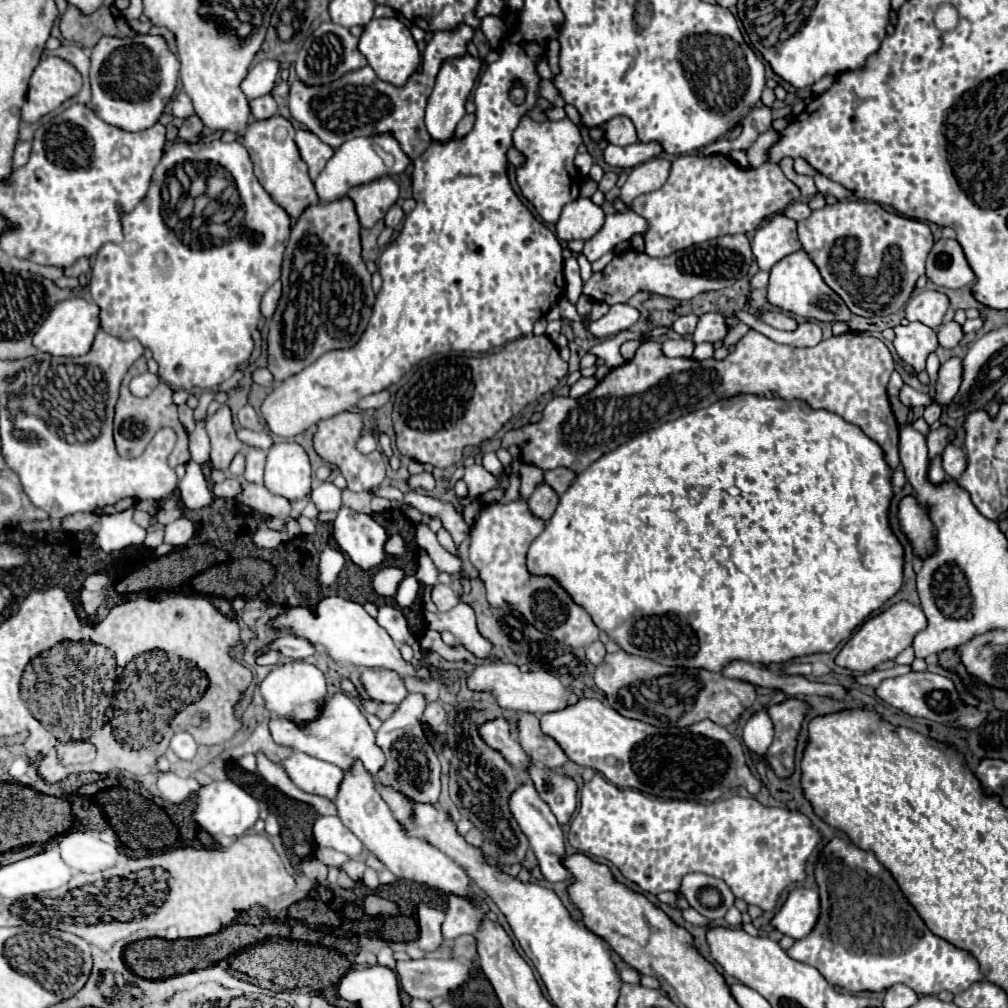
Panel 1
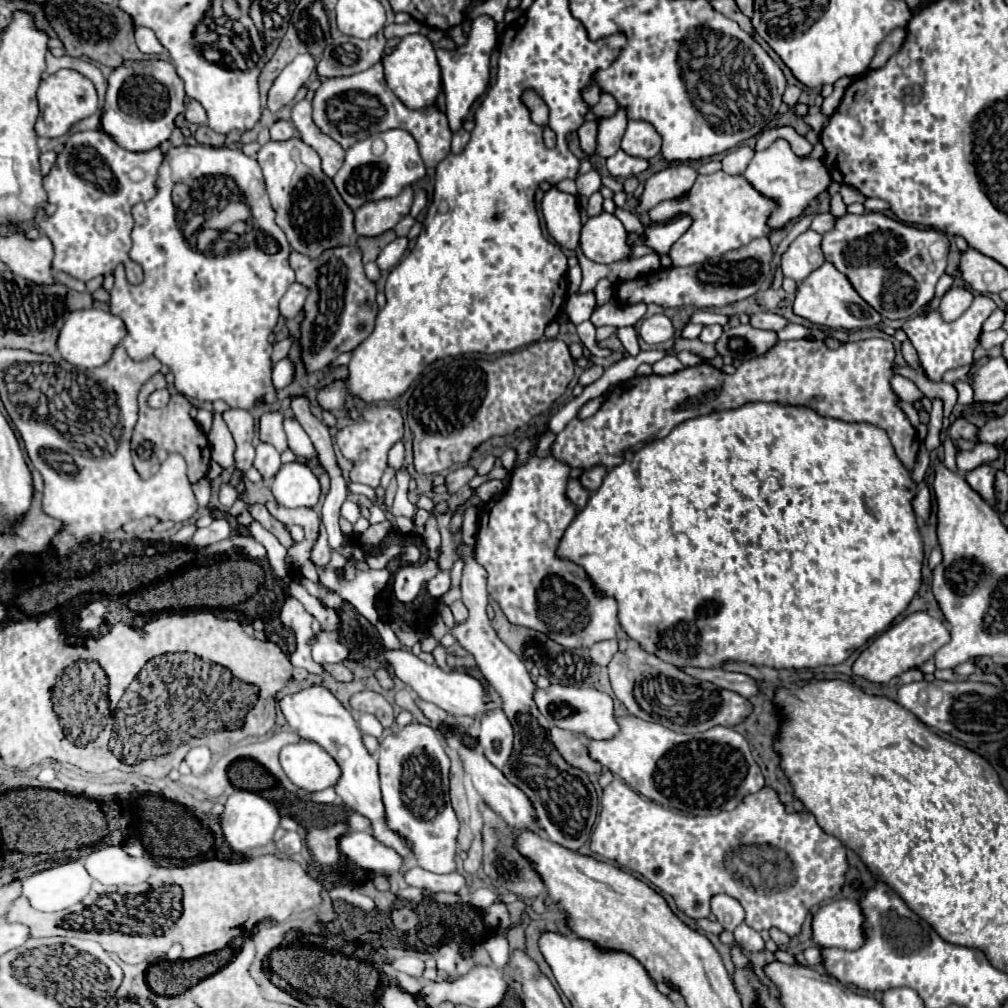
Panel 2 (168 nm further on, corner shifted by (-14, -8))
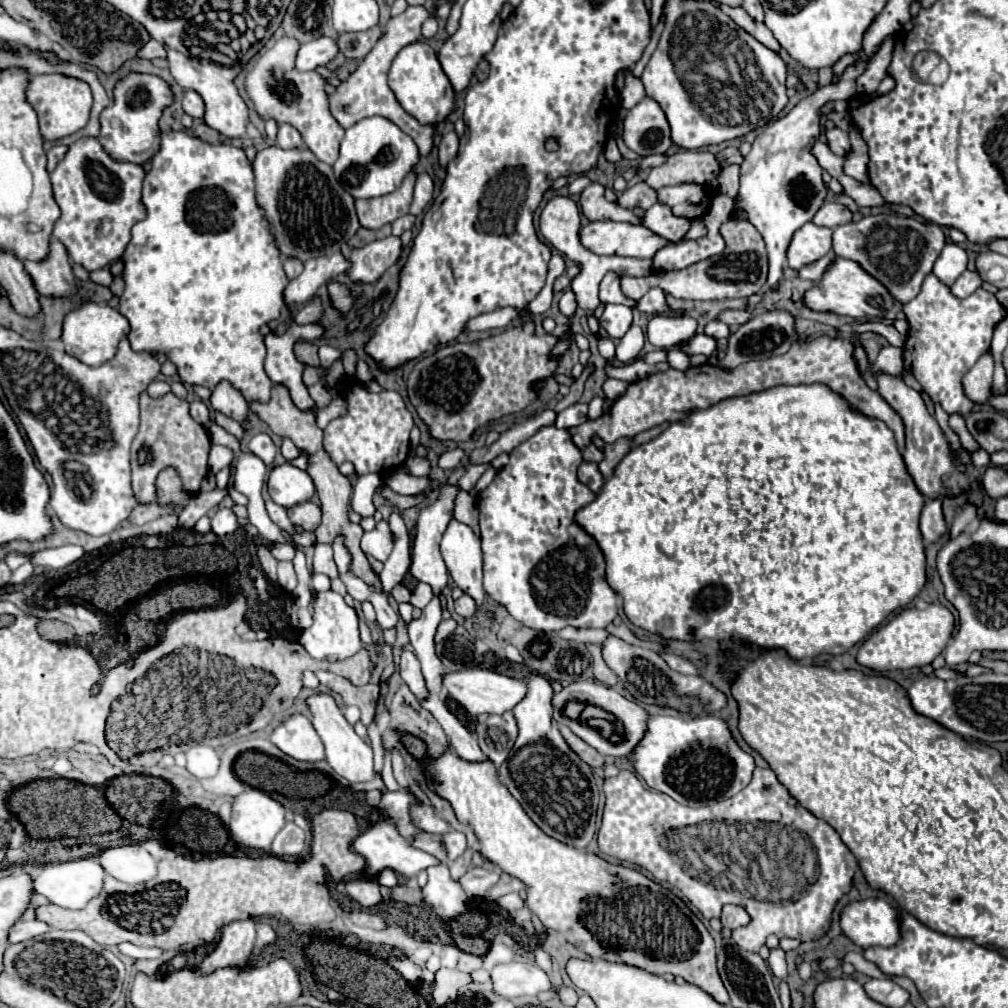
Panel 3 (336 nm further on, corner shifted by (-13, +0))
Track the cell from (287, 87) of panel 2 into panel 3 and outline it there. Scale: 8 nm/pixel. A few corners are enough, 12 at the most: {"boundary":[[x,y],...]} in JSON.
{"boundary":[[320,36],[300,46],[296,68],[316,70],[338,56],[338,44]]}

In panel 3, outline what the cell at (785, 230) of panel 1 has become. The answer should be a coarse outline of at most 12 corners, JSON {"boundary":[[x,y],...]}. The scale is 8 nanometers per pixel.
{"boundary":[[804,224],[794,232],[788,266],[800,270],[832,250],[832,228]]}

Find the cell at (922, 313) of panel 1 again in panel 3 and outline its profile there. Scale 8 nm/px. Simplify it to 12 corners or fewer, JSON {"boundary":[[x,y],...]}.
{"boundary":[[964,270],[950,286],[958,298],[970,296],[980,288],[982,278],[978,272]]}

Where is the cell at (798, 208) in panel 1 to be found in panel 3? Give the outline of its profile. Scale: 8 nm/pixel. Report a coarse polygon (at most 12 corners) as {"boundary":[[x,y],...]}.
{"boundary":[[826,202],[814,216],[816,226],[836,228],[852,220],[852,212]]}

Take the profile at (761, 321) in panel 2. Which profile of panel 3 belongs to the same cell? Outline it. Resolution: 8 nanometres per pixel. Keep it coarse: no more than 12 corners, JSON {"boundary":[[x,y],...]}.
{"boundary":[[722,310],[718,320],[740,326],[752,318],[748,310]]}

